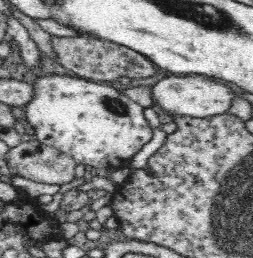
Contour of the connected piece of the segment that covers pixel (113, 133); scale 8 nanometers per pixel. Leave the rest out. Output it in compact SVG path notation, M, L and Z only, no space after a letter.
M50 74L38 76L34 83L34 95L24 105L26 120L34 129L34 137L40 143L60 150L82 163L89 171L97 168L111 170L126 164L134 153L138 153L152 139L152 128L144 118L144 108L130 99L122 89L94 80L70 76L68 74Z

